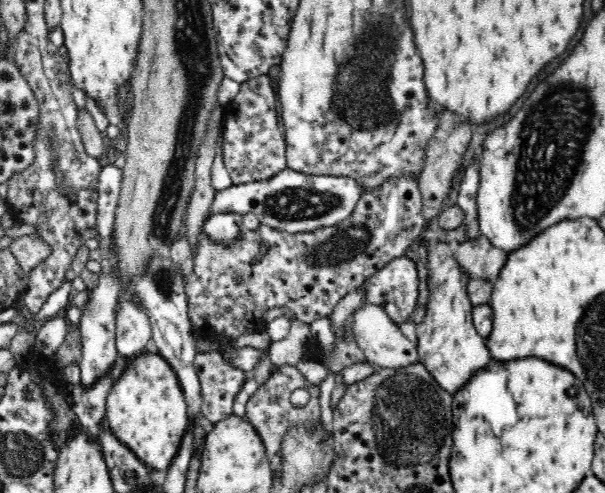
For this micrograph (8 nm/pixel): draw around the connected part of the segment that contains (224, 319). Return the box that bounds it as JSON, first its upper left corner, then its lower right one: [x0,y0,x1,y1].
[185,178,428,339]

